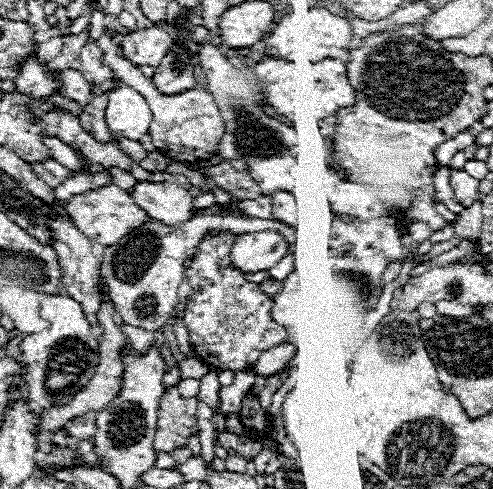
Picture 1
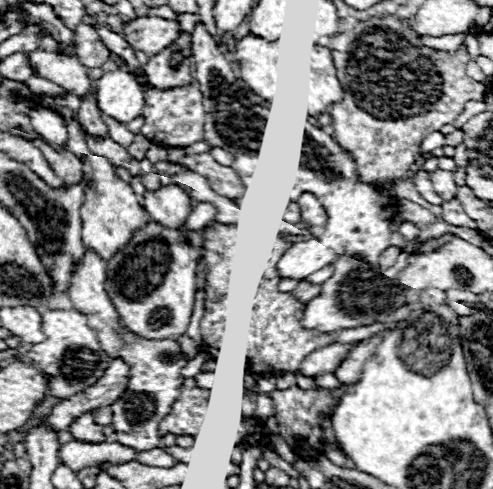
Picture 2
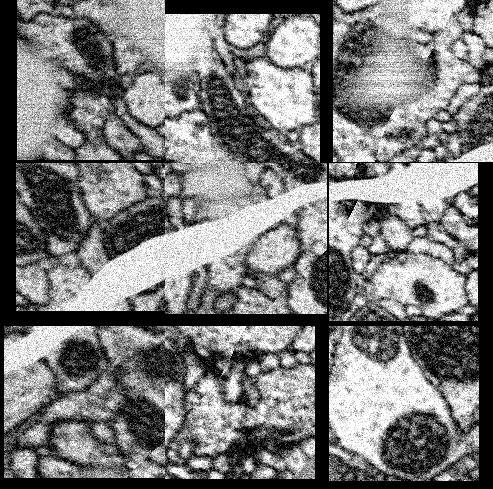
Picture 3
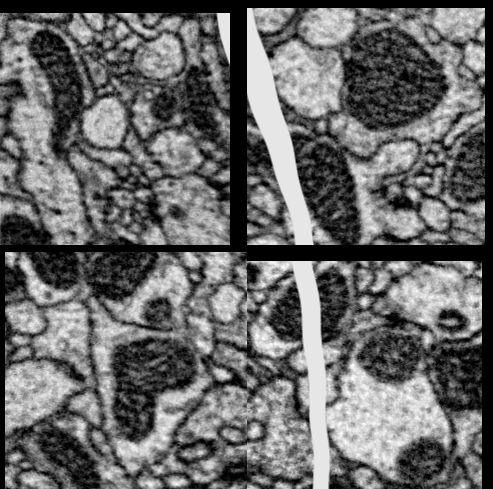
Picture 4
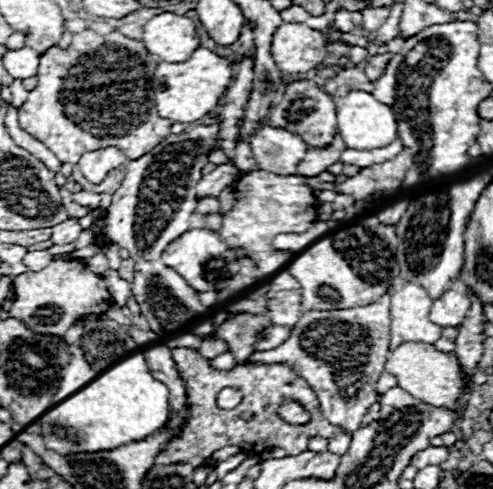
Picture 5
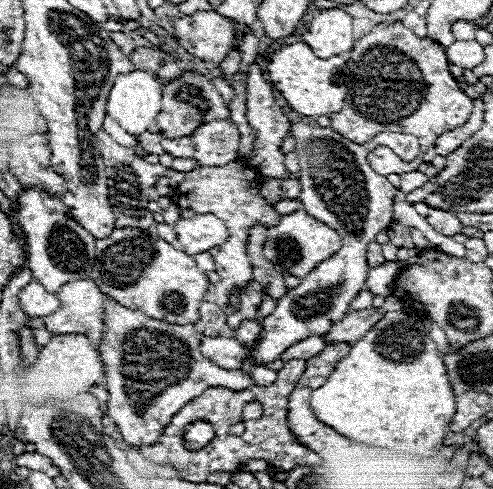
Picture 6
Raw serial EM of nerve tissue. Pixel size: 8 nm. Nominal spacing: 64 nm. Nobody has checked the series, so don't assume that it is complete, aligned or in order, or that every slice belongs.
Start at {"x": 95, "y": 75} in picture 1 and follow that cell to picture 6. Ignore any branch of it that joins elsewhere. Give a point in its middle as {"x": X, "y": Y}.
{"x": 122, "y": 39}

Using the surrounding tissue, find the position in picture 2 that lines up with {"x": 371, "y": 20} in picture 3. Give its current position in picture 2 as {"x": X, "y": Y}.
{"x": 385, "y": 16}

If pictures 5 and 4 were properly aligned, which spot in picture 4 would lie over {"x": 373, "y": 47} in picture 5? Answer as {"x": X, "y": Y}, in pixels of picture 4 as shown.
{"x": 99, "y": 50}

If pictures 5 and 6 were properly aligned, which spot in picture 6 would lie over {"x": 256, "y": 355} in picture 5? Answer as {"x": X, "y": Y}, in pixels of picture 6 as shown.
{"x": 232, "y": 374}

